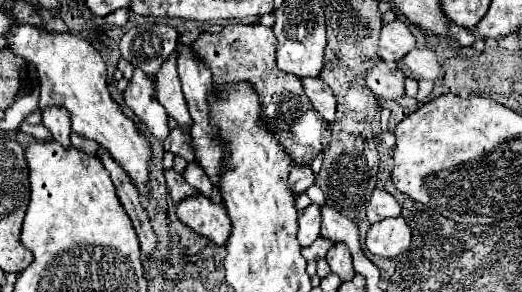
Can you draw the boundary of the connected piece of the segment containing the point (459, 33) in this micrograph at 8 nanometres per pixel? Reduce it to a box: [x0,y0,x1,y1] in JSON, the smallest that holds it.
[449,23,475,47]

